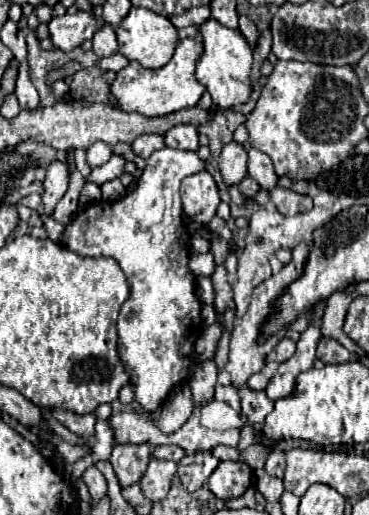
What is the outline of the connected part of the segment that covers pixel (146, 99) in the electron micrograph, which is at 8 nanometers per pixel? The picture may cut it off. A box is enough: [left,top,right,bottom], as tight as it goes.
[111,38,206,116]

